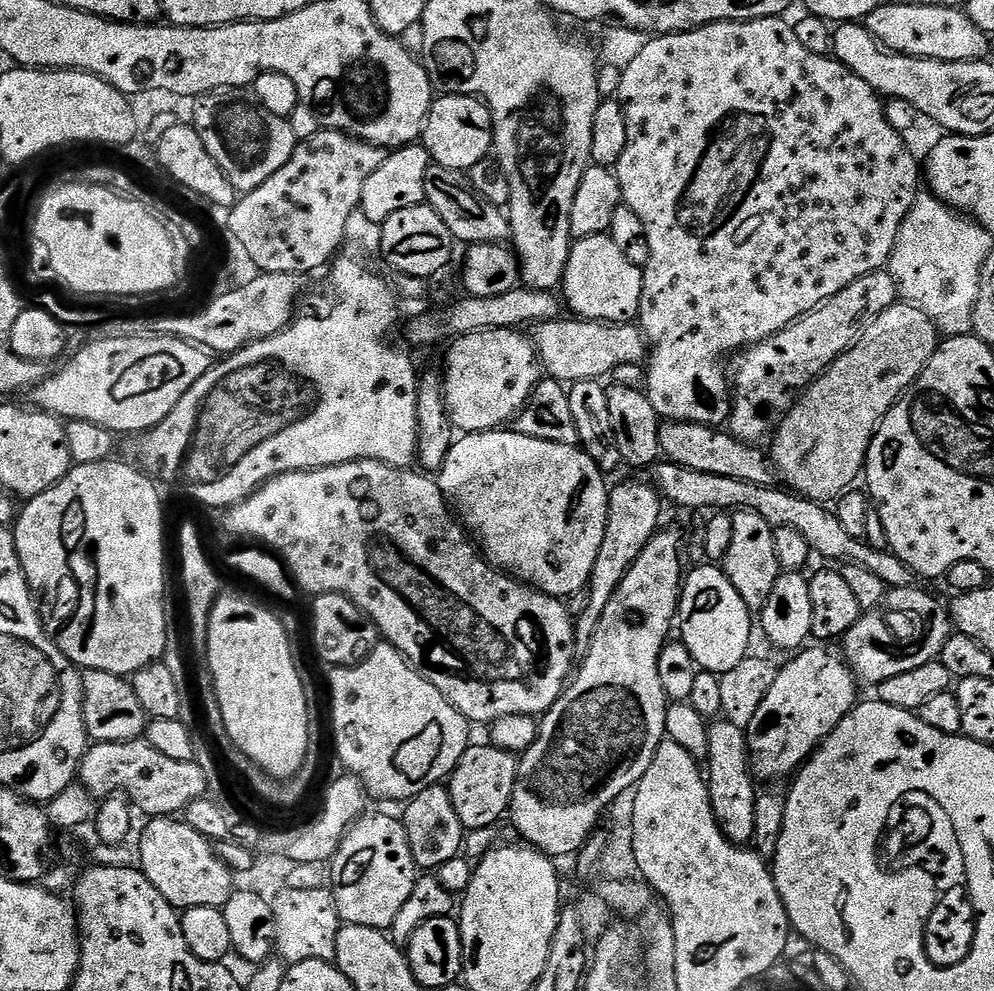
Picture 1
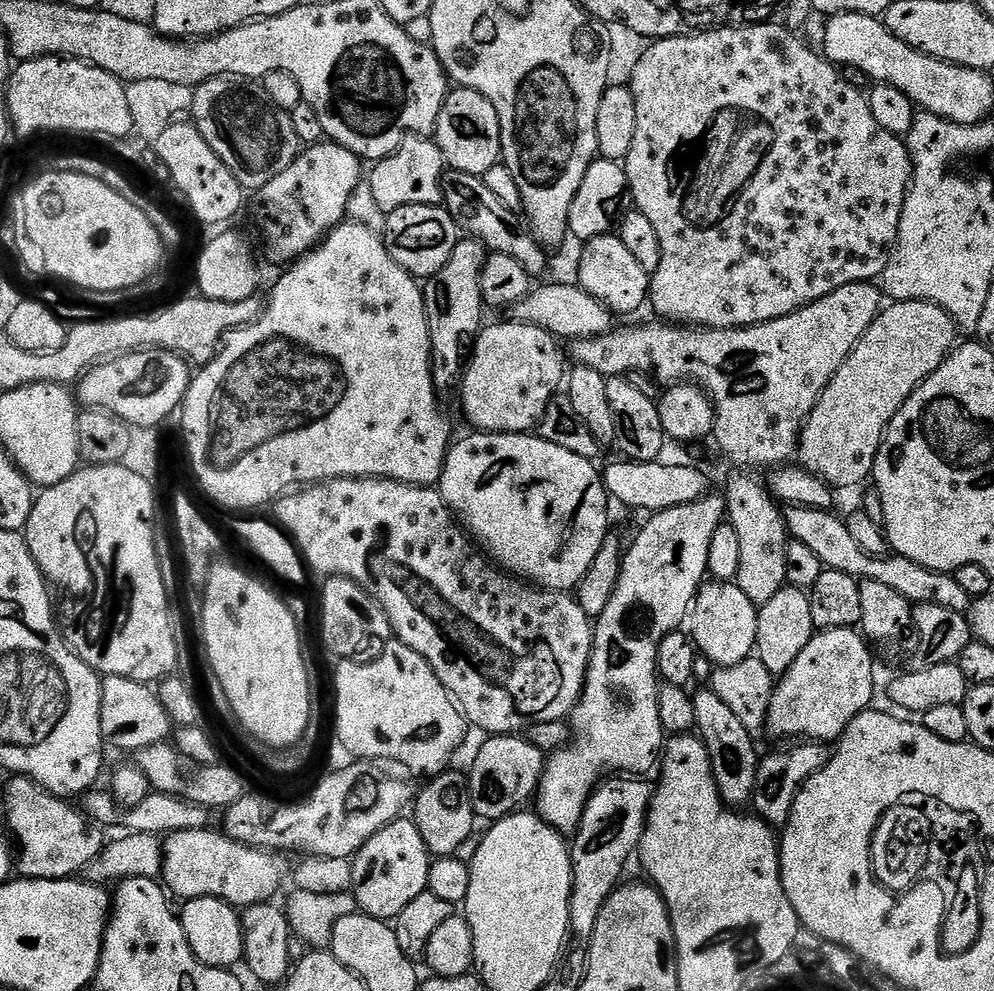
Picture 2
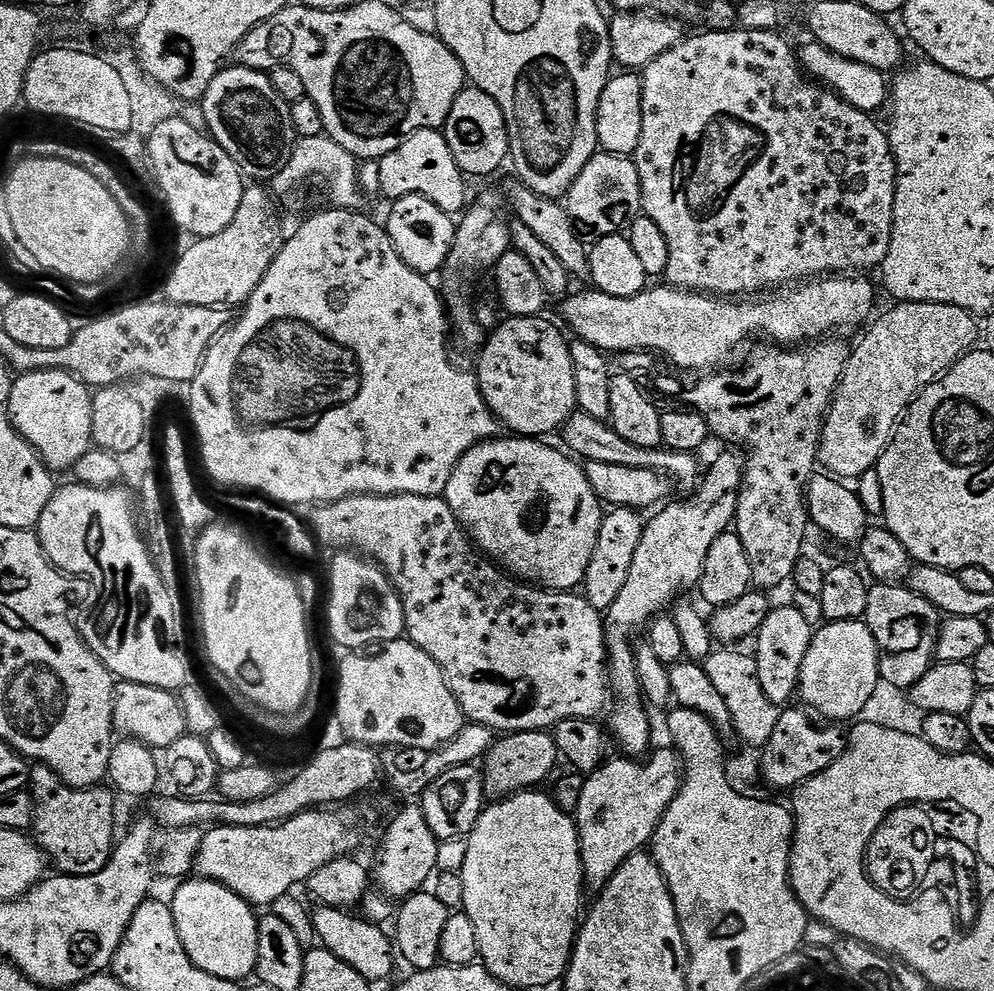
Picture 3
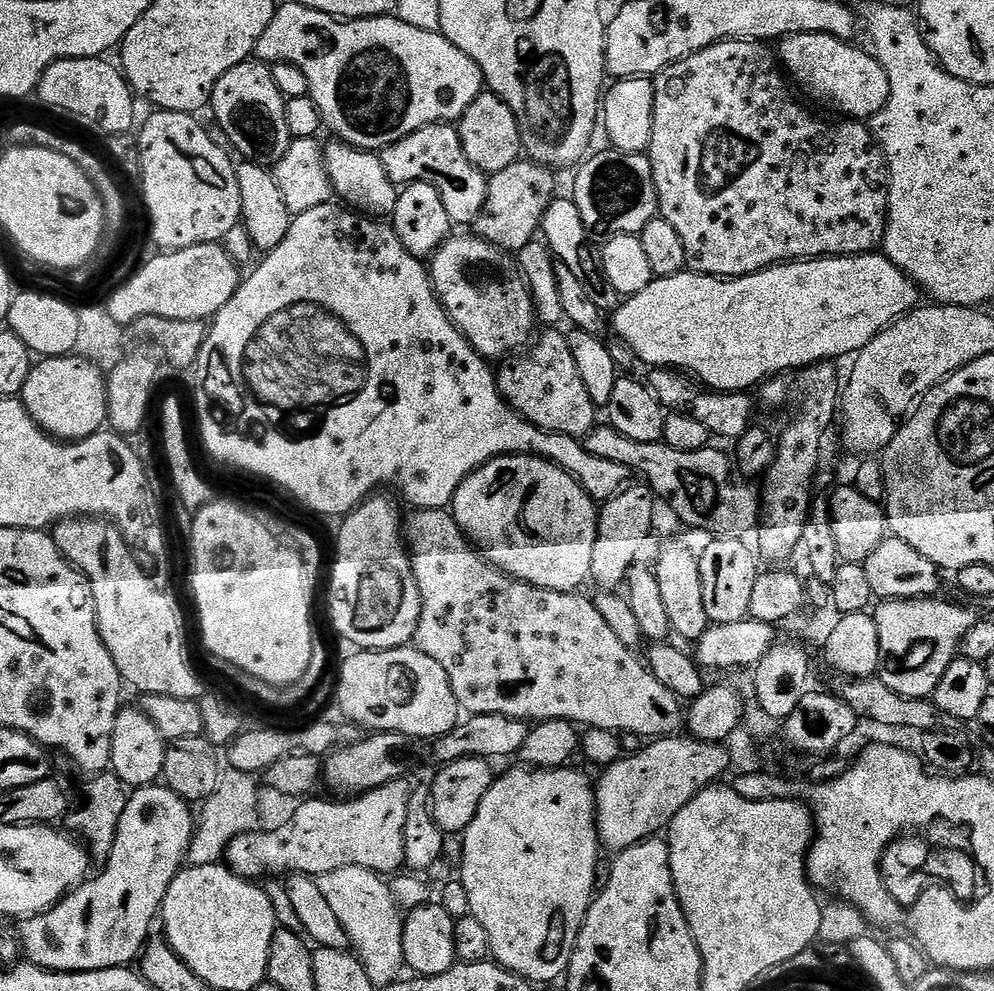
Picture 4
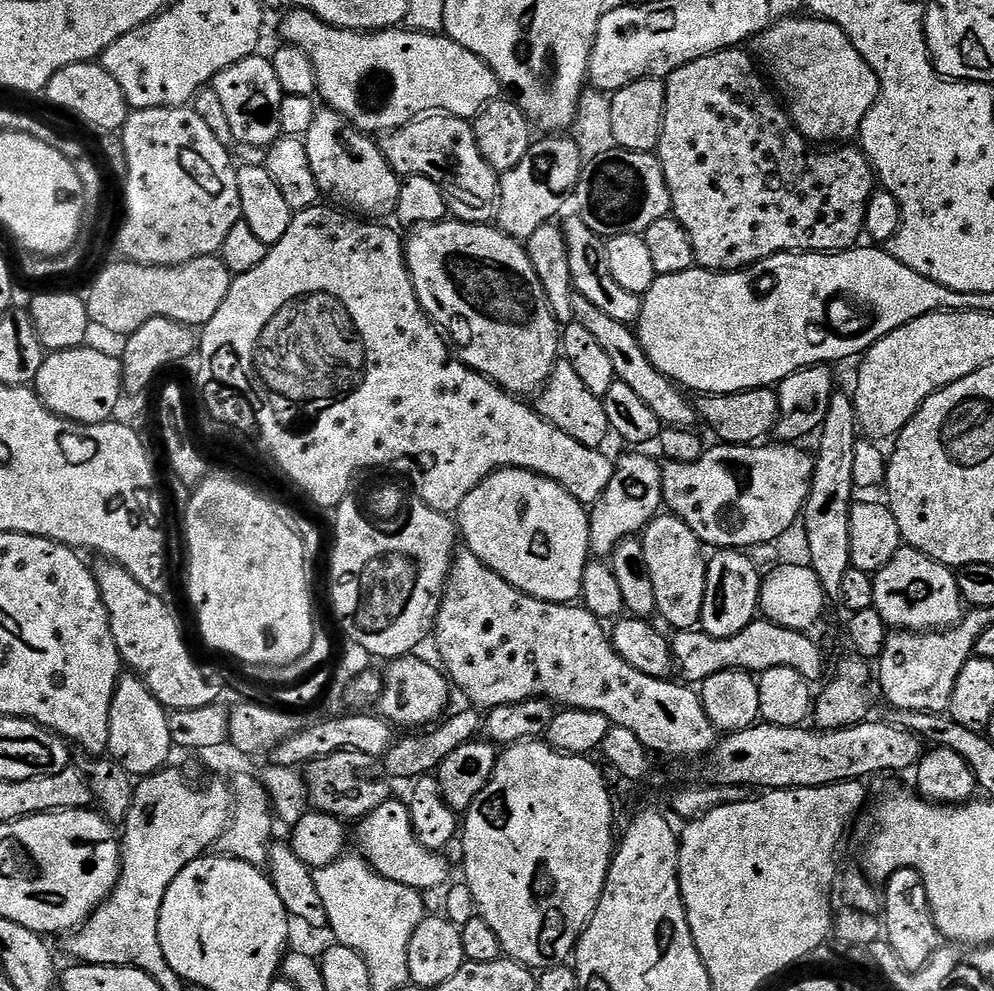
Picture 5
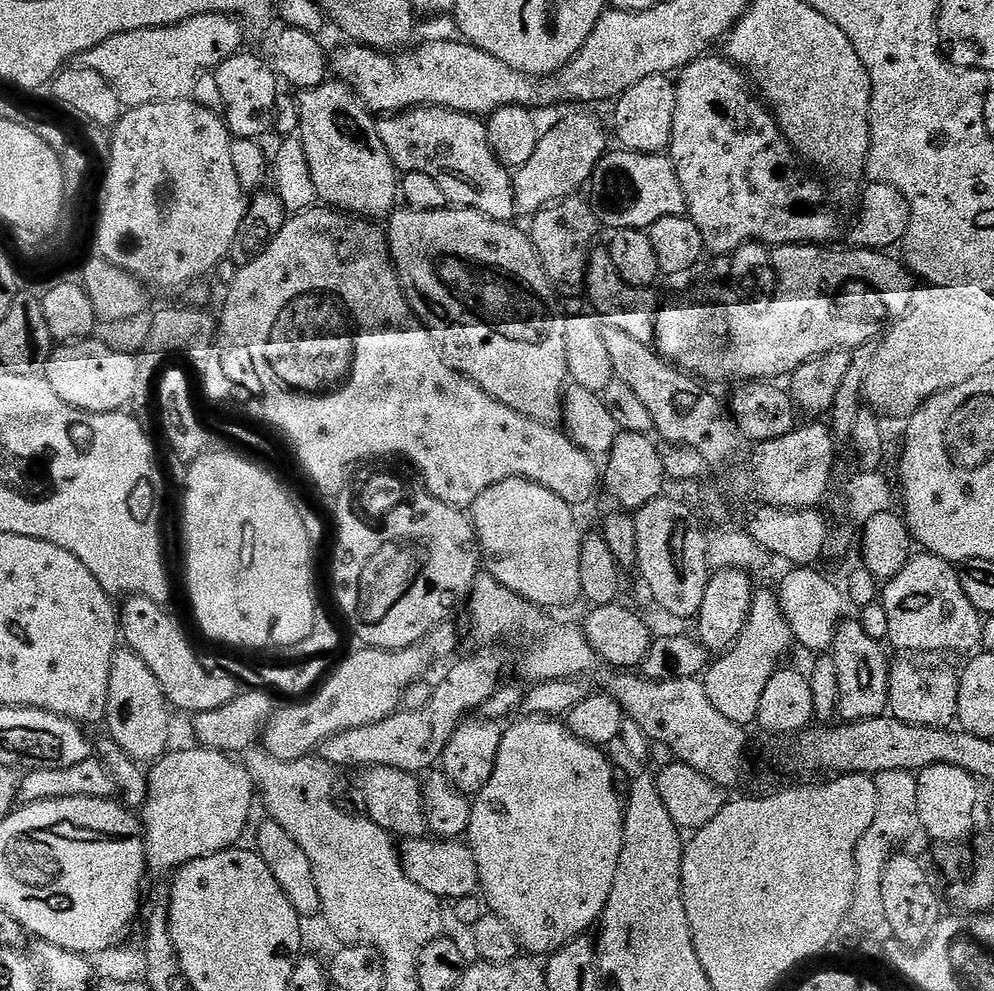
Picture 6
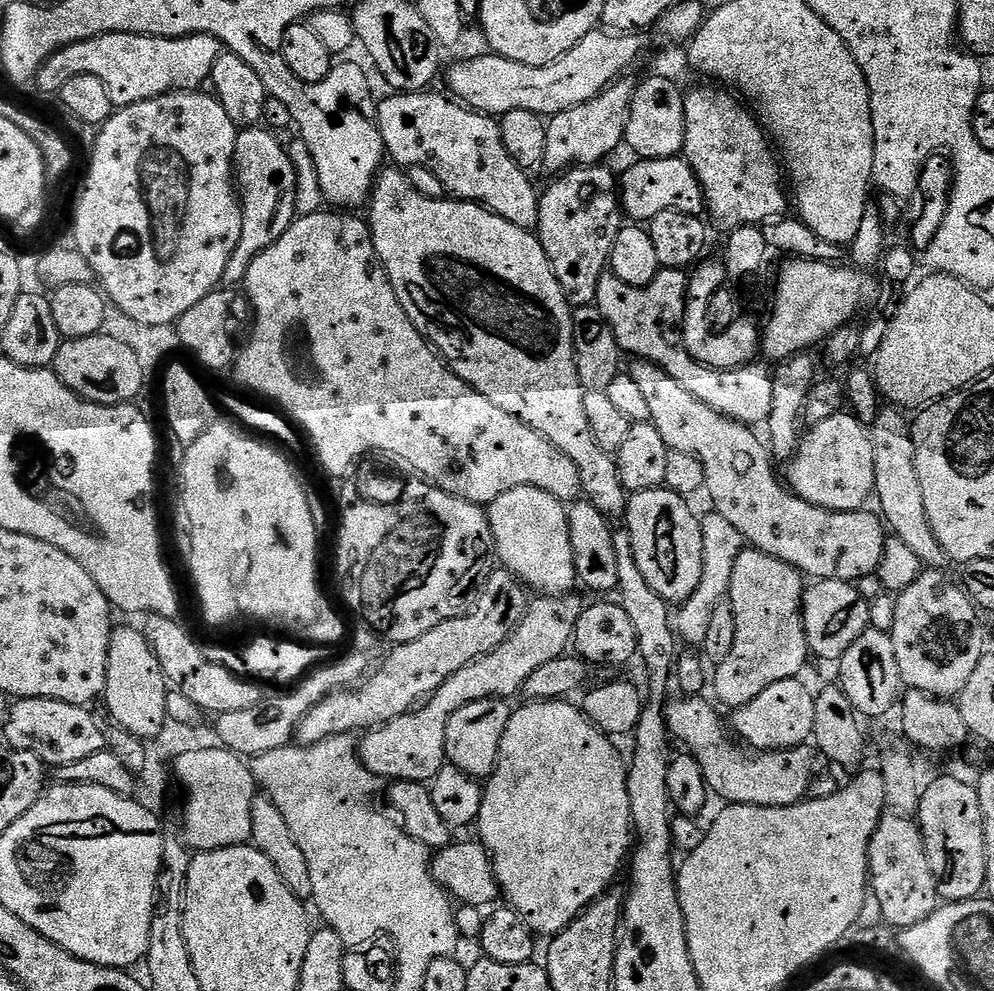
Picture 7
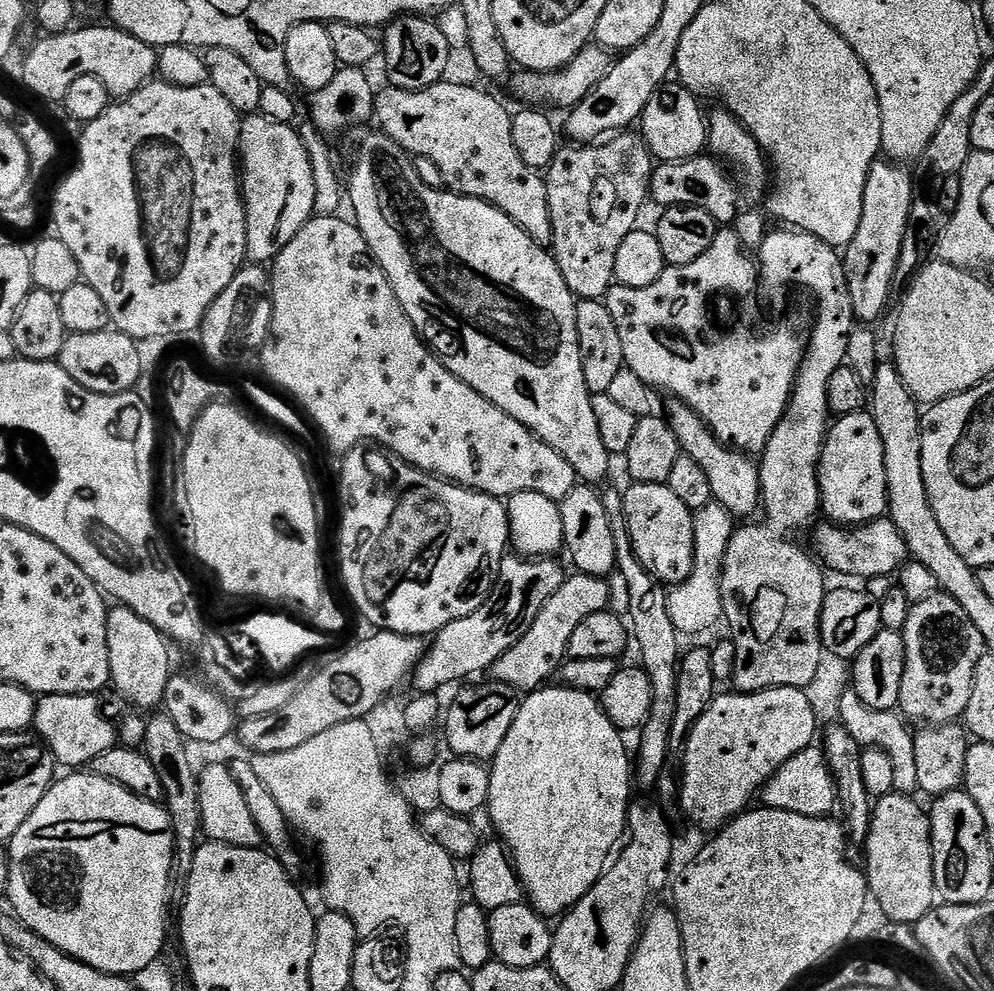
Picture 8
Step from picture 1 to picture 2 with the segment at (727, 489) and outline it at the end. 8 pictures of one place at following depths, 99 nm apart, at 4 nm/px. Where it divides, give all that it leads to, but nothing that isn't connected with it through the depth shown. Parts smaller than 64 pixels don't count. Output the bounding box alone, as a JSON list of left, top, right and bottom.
[603,460,974,613]

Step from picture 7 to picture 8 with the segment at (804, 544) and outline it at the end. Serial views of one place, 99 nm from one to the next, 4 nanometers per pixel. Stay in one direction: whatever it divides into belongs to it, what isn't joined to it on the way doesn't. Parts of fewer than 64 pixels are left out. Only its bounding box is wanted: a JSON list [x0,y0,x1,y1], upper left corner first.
[666,398,909,582]

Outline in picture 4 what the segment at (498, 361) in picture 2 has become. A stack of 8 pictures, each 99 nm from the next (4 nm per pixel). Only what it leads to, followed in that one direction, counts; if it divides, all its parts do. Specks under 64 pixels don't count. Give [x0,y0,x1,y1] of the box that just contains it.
[495,330,598,441]

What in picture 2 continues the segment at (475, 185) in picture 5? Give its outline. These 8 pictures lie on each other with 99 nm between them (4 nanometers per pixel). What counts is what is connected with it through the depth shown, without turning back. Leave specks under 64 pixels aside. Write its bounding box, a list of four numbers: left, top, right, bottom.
[367,138,446,214]

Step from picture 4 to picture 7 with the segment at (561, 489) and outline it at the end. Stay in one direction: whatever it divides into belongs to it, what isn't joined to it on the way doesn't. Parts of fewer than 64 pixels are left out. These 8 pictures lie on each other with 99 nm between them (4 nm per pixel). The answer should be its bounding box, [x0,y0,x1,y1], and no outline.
[487,486,577,596]

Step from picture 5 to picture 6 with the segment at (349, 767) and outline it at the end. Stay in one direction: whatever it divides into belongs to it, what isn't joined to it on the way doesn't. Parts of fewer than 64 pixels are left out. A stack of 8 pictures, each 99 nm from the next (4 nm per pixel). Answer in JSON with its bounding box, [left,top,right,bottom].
[352,766,428,840]

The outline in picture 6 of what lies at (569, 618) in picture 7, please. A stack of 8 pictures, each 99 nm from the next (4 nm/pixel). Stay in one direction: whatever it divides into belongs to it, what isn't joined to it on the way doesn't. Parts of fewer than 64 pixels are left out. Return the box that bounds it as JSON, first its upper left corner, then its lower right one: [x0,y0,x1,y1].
[318,646,504,774]

